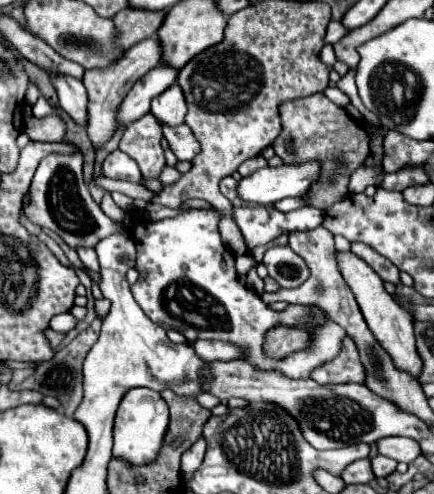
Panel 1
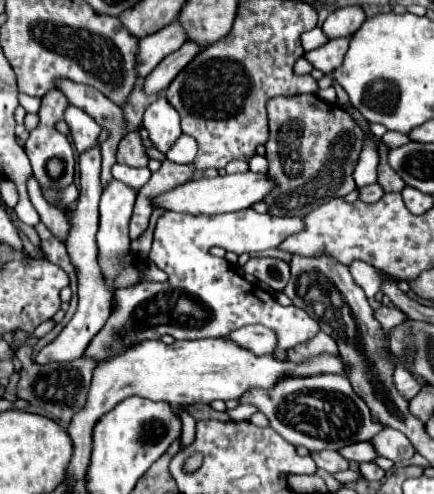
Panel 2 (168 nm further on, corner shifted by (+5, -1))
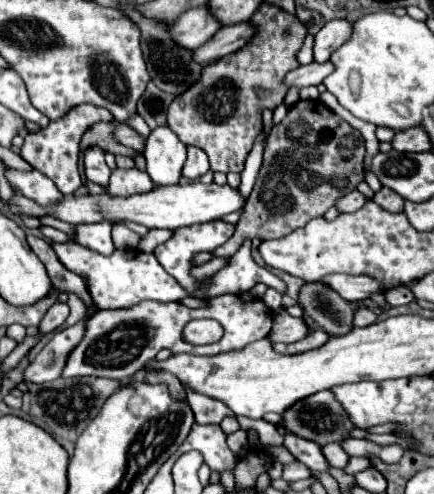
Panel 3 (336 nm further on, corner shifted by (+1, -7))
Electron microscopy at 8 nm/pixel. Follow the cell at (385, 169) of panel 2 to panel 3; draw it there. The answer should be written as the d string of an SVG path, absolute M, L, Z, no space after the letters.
M382 188L380 192L376 192L372 200L374 200L380 208L384 208L384 210L388 210L388 212L402 212L402 208L404 208L402 196L398 196L396 192L392 192L390 188Z

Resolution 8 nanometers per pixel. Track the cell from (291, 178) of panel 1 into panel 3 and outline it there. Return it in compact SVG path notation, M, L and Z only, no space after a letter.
M188 184L188 186L166 186L166 188L152 188L150 192L144 194L134 194L134 196L126 196L126 198L118 198L118 196L110 196L108 192L98 194L98 196L66 196L60 202L42 208L38 202L26 198L26 196L12 196L10 200L6 200L6 206L10 208L10 212L14 216L34 216L34 218L42 218L42 216L52 216L56 220L68 222L68 224L96 224L96 222L136 222L136 224L144 224L146 228L182 228L182 226L192 226L192 224L202 224L202 222L210 222L210 220L218 220L230 212L238 212L242 210L244 198L240 196L238 190L230 188L228 184L218 186L218 184Z

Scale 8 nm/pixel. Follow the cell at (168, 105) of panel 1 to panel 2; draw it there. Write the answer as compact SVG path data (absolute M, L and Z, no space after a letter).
M164 94L158 96L158 100L146 108L144 128L150 132L150 140L154 142L154 146L164 154L182 134L180 116L174 110L174 106L170 106Z

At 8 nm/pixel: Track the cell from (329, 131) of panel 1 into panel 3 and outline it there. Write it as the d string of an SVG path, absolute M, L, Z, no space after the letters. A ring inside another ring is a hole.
M298 100L268 136L262 168L234 236L216 248L212 256L232 256L244 238L282 238L306 226L312 218L324 216L340 196L356 190L364 180L364 154L366 146L362 134L336 116L322 100ZM286 150L296 152L286 158Z

